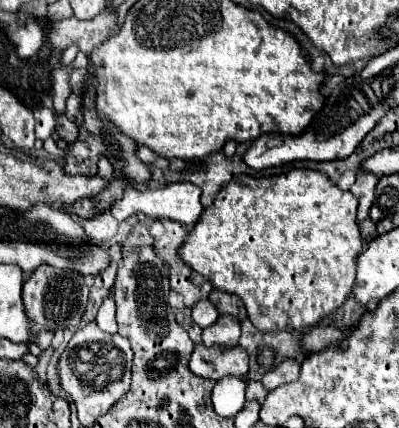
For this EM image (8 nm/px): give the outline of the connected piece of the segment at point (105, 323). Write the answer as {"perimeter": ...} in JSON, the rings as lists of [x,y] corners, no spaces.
{"perimeter":[[[106,297],[106,301],[100,305],[98,315],[96,315],[96,323],[102,331],[109,334],[116,334],[118,326],[115,321],[116,305],[112,297]]]}

